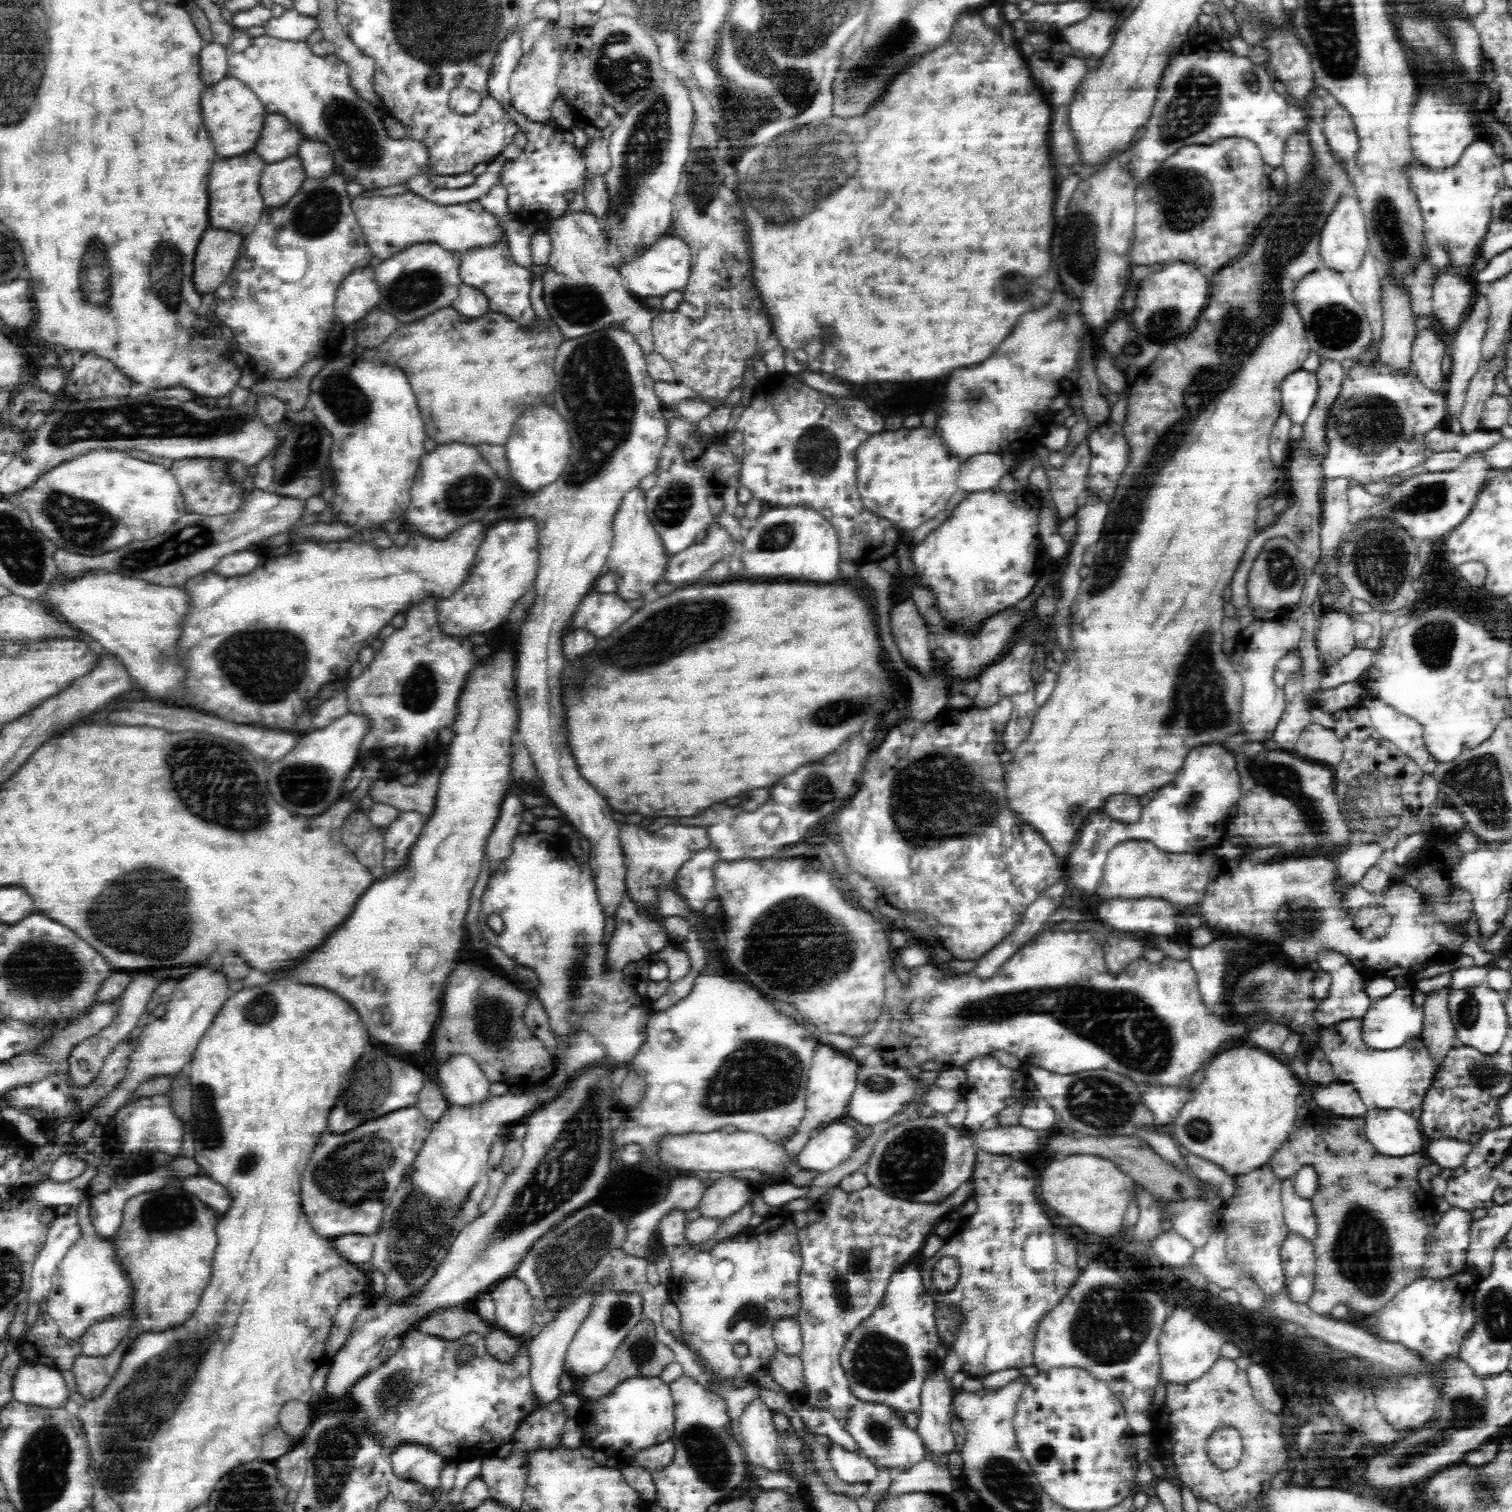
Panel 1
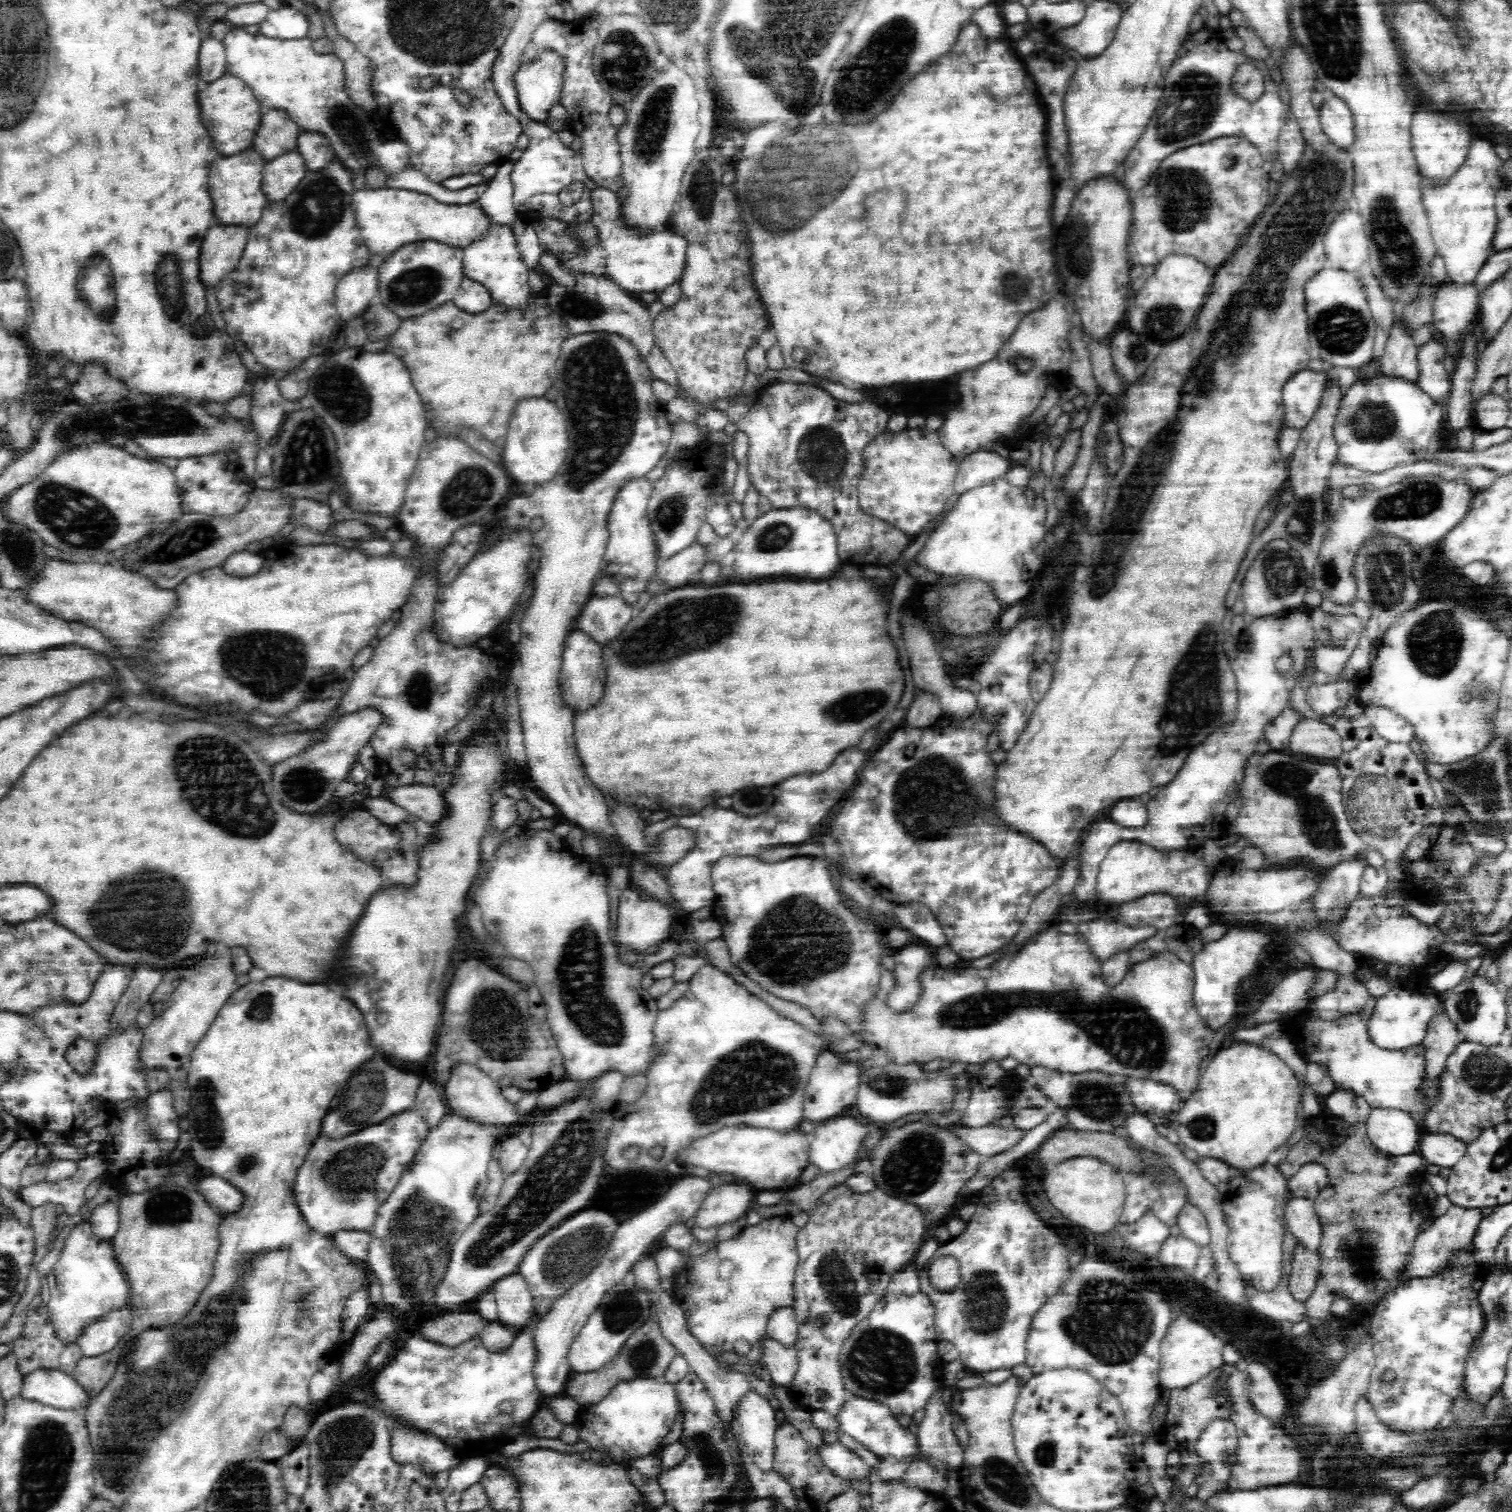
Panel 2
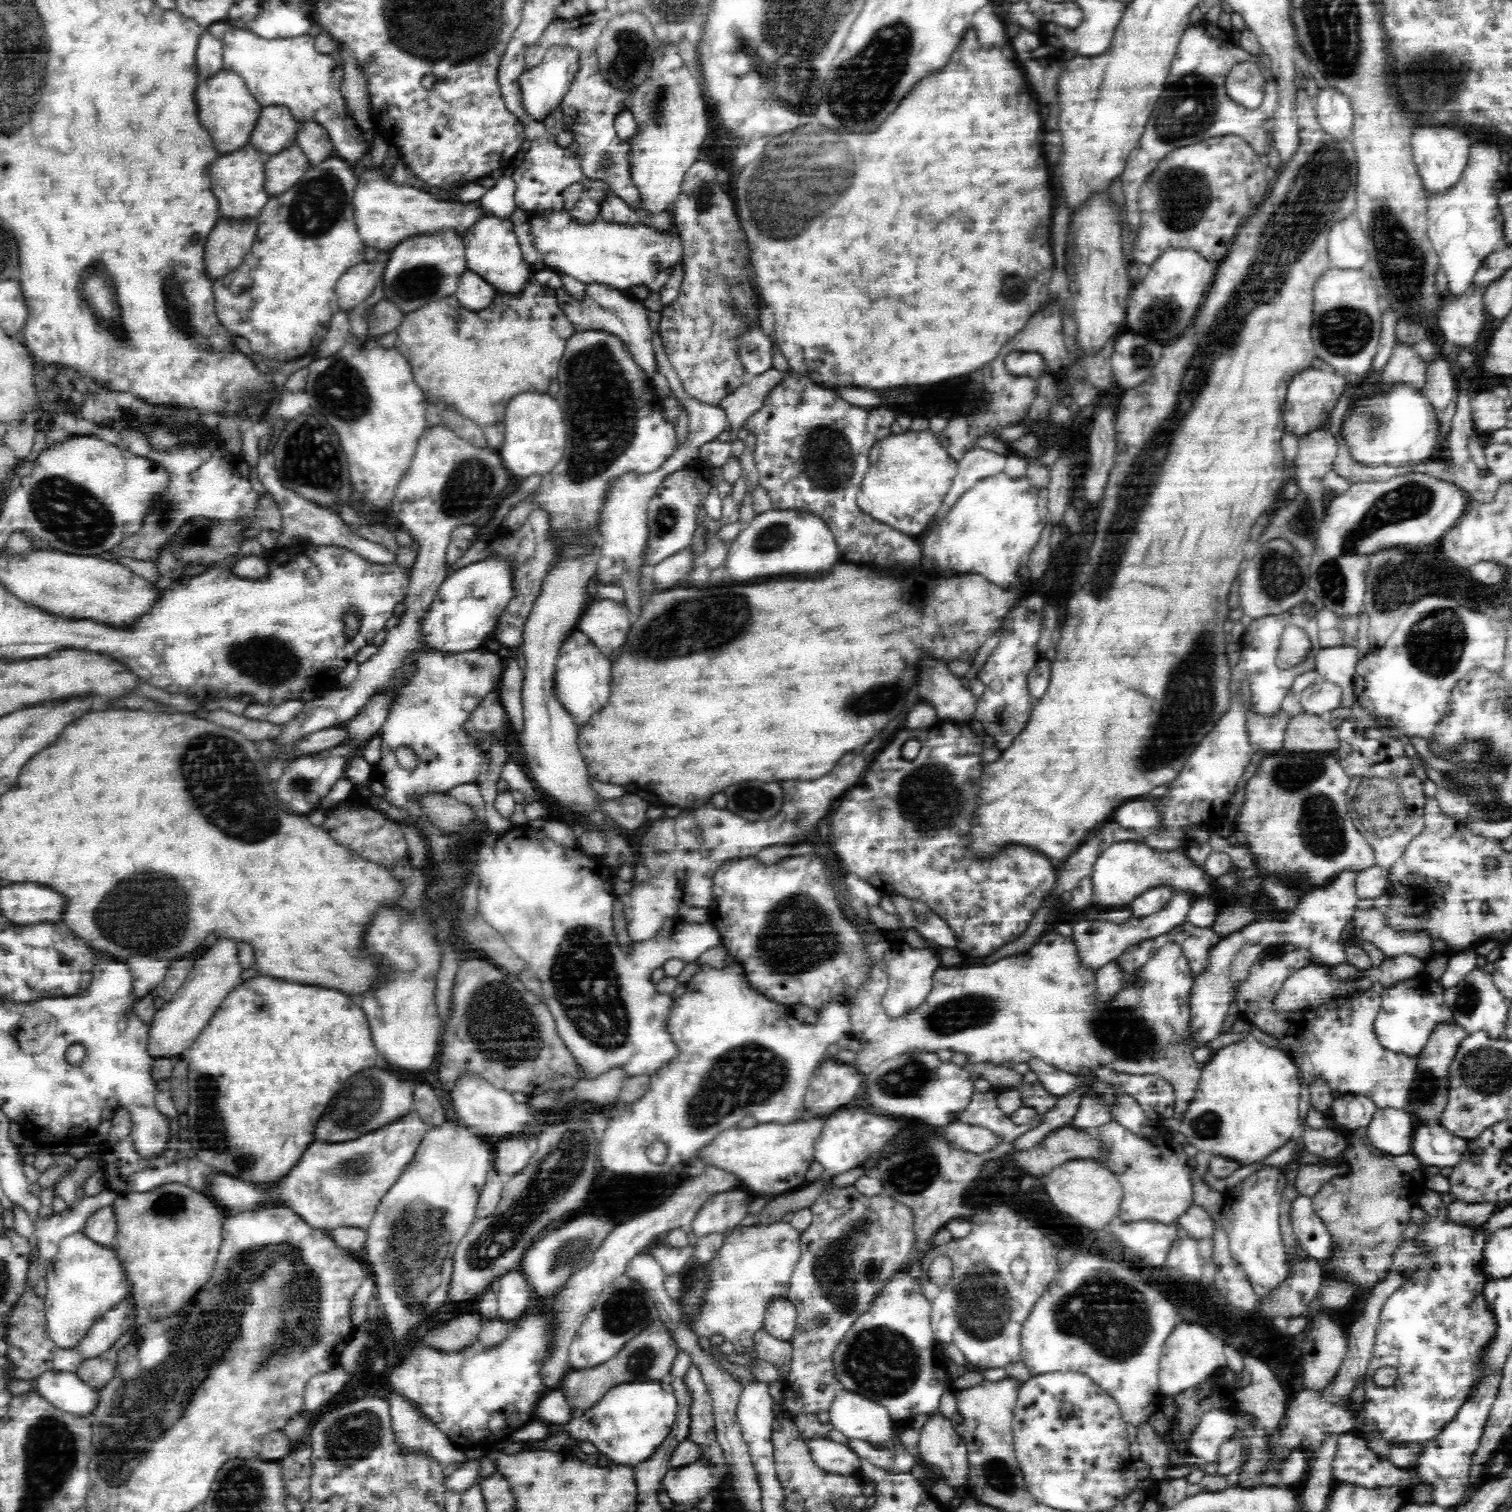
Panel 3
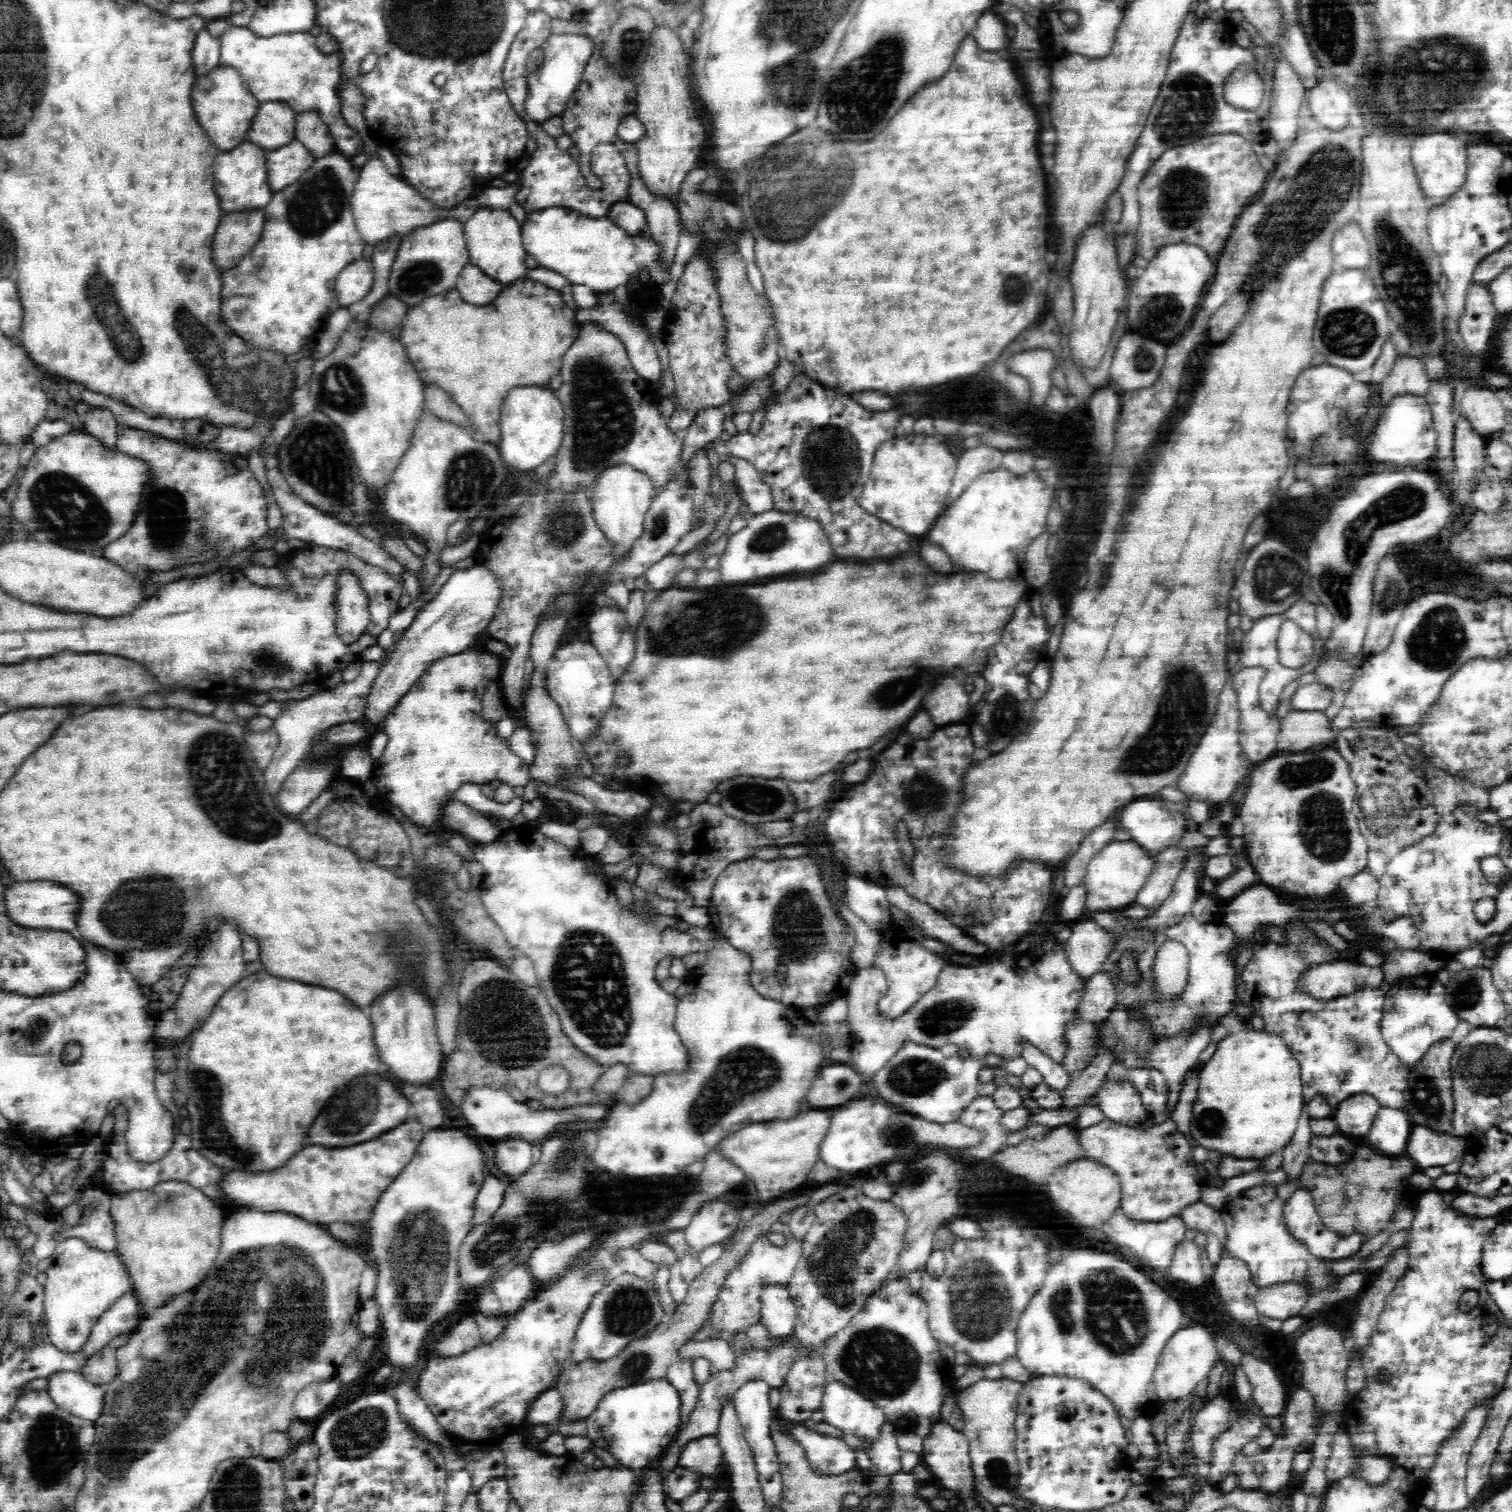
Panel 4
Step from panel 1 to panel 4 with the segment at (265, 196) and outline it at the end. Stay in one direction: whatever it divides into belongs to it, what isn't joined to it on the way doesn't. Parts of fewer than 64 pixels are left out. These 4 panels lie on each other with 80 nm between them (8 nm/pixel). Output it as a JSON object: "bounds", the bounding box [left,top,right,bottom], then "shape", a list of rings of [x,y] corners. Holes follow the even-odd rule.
{"bounds":[265,139,316,193],"shape":[[[296,139],[273,151],[267,151],[265,157],[267,180],[274,193],[294,184],[316,161],[305,145]]]}

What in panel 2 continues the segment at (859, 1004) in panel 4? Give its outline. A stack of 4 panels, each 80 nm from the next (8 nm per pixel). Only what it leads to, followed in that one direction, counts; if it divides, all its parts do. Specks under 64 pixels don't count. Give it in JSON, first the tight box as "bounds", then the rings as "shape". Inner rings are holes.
{"bounds":[858,926,1218,1100],"shape":[[[1056,926],[1045,928],[1018,952],[1006,955],[984,970],[942,972],[935,964],[928,966],[916,978],[922,992],[906,1012],[894,1012],[887,1005],[895,976],[884,969],[879,978],[879,992],[864,1004],[865,1015],[861,1022],[862,1038],[872,1048],[872,1059],[858,1061],[862,1068],[870,1068],[905,1065],[910,1061],[930,1062],[937,1058],[949,1060],[952,1065],[980,1064],[1013,1056],[1019,1064],[1042,1066],[1061,1073],[1100,1070],[1110,1075],[1122,1074],[1128,1079],[1152,1079],[1174,1087],[1181,1100],[1190,1098],[1199,1085],[1198,1070],[1203,1059],[1199,1052],[1202,1048],[1208,1050],[1218,1032],[1208,1028],[1198,1014],[1193,999],[1195,974],[1191,964],[1164,951],[1157,957],[1132,964],[1114,986],[1103,981],[1101,966],[1101,960],[1092,952],[1083,934],[1062,933]]]}

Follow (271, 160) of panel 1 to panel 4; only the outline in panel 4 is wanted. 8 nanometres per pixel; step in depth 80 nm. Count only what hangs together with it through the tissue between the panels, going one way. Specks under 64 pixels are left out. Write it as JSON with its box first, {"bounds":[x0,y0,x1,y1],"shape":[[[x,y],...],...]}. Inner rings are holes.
{"bounds":[248,101,295,151],"shape":[[[282,101],[262,102],[250,125],[248,141],[262,150],[273,151],[295,139],[295,116],[289,104]]]}

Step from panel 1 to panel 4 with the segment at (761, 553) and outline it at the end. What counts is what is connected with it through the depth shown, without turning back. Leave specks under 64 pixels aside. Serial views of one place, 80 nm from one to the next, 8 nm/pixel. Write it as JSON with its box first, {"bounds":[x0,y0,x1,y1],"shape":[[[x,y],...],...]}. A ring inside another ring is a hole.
{"bounds":[719,508,833,584],"shape":[[[773,508],[754,515],[740,532],[729,538],[725,552],[719,560],[721,583],[743,584],[784,574],[816,572],[820,568],[826,568],[826,564],[832,564],[832,560],[833,548],[817,520],[796,512],[780,512]]]}

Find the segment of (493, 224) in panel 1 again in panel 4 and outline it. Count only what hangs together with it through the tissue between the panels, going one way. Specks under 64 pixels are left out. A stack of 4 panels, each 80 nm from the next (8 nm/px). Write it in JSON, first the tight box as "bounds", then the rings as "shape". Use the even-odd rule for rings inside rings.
{"bounds":[351,152,481,245],"shape":[[[379,152],[376,156],[368,158],[364,168],[360,170],[360,178],[355,182],[353,192],[351,209],[357,231],[366,245],[380,244],[398,235],[402,238],[417,228],[427,227],[444,219],[456,218],[464,224],[481,208],[476,198],[464,199],[454,208],[434,207],[411,184],[406,184],[403,178],[396,178],[396,174],[390,176],[386,172],[386,165],[379,157]]]}

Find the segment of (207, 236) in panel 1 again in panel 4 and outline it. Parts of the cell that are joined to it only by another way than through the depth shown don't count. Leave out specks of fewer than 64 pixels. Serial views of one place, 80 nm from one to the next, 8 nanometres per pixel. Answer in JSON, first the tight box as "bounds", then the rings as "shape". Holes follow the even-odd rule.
{"bounds":[214,208,264,273],"shape":[[[263,208],[226,214],[226,218],[222,218],[218,236],[214,236],[214,248],[218,248],[218,260],[214,260],[214,265],[221,273],[236,268],[244,254],[252,250],[252,246],[260,240],[264,222]]]}

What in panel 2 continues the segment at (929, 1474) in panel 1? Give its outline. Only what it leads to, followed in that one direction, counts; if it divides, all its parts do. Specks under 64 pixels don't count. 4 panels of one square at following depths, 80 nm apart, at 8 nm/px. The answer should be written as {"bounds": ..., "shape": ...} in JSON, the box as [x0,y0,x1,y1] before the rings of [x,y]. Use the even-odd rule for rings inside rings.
{"bounds":[898,1458,948,1494],"shape":[[[925,1458],[910,1462],[898,1480],[906,1484],[906,1487],[918,1487],[932,1494],[942,1494],[948,1488],[947,1474],[933,1471],[931,1464]]]}

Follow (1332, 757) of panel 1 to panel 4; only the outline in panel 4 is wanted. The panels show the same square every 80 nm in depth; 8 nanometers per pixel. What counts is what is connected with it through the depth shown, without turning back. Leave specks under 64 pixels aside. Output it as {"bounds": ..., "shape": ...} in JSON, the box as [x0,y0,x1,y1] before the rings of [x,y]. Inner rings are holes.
{"bounds":[1278,710,1337,753],"shape":[[[1291,710],[1281,720],[1278,749],[1300,753],[1306,748],[1330,748],[1331,744],[1335,744],[1337,735],[1331,731],[1328,720],[1323,712]]]}

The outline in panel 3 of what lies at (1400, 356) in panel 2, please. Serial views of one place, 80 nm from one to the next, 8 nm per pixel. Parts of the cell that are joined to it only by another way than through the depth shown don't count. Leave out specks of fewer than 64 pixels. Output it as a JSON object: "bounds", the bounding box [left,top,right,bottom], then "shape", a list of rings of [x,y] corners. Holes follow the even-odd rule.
{"bounds":[1381,340,1424,390],"shape":[[[1397,340],[1381,374],[1385,390],[1390,390],[1394,384],[1407,384],[1421,390],[1424,386],[1424,359],[1412,346],[1398,343]]]}

